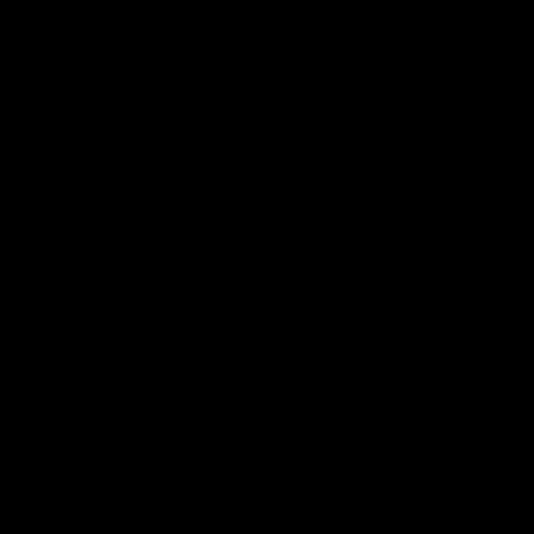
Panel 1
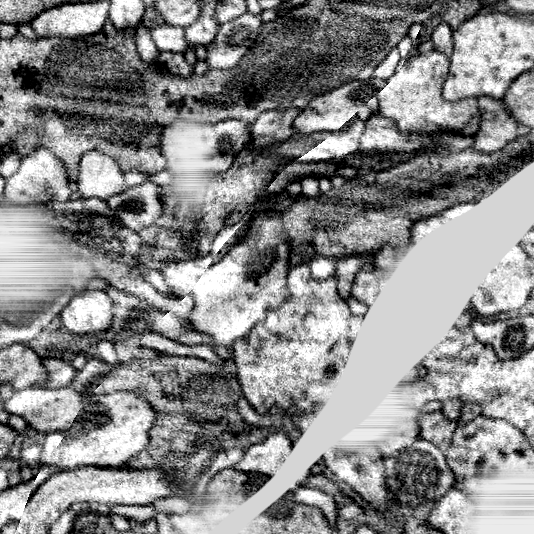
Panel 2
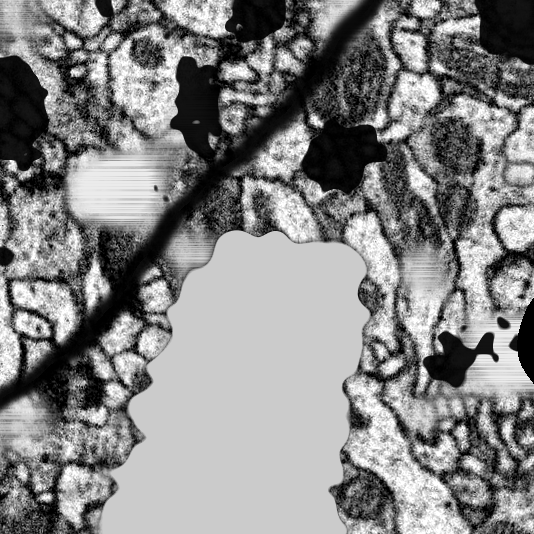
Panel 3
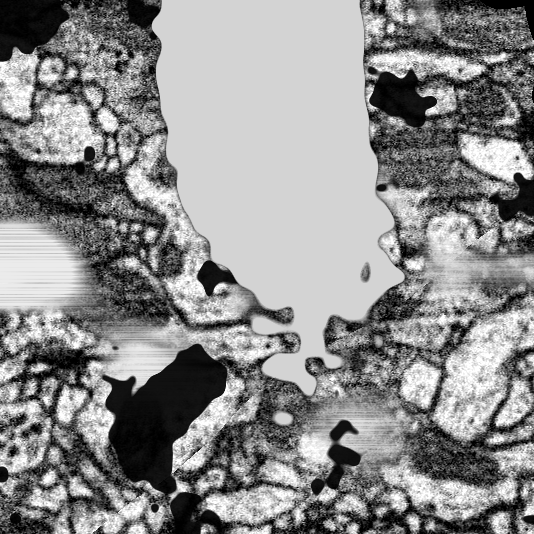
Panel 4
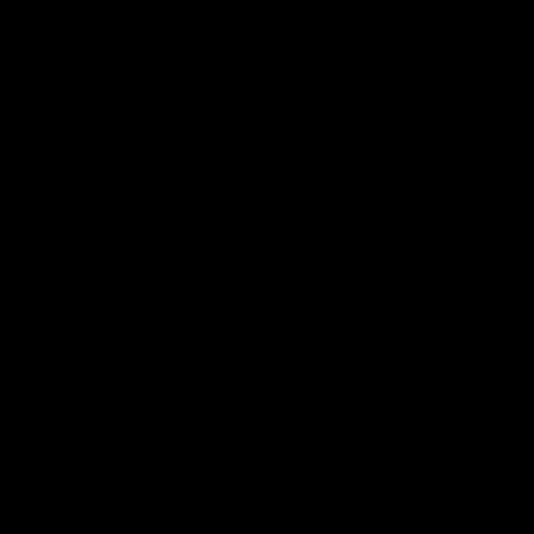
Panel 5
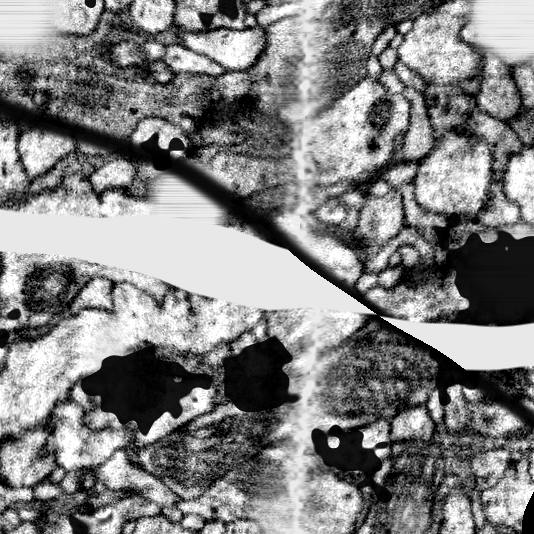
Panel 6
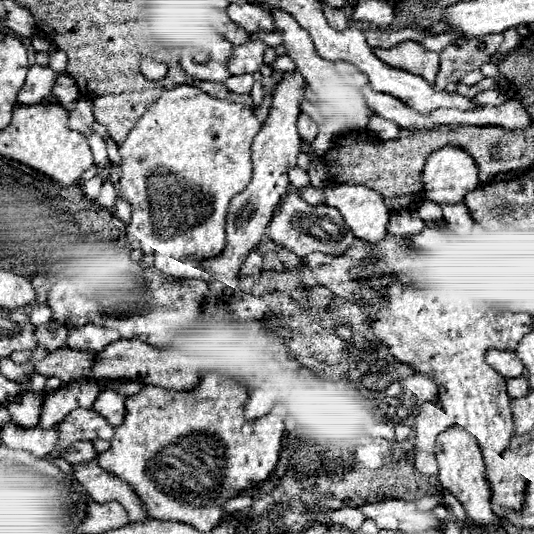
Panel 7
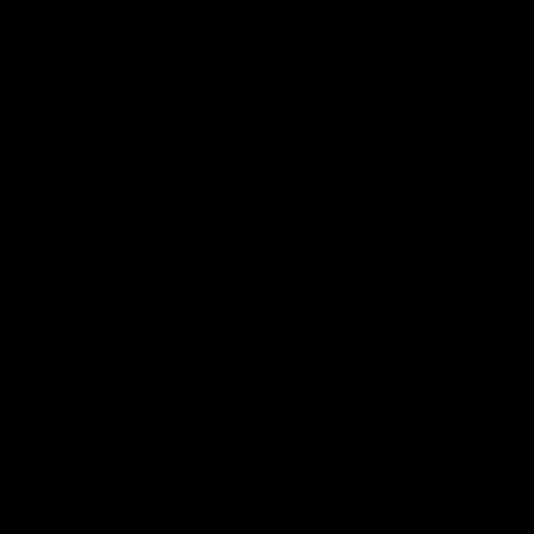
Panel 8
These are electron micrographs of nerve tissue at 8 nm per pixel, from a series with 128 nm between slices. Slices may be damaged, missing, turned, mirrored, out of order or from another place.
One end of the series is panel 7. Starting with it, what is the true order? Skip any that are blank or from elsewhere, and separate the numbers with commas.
7, 4, 2, 6, 3

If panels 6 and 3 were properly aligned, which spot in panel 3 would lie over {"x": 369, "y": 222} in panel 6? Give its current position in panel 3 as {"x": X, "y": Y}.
{"x": 242, "y": 84}

